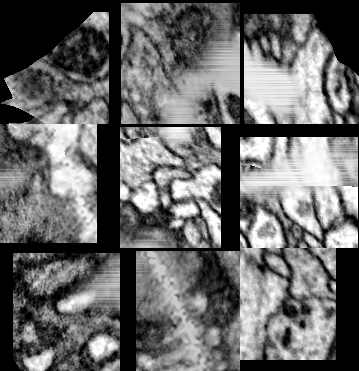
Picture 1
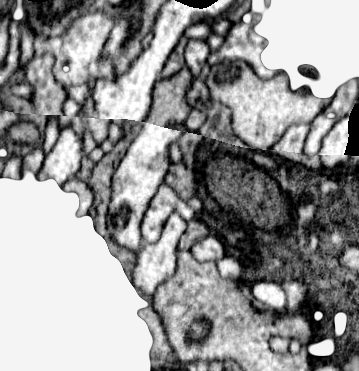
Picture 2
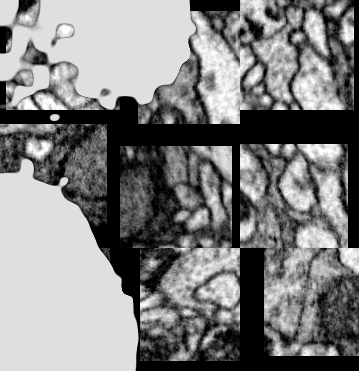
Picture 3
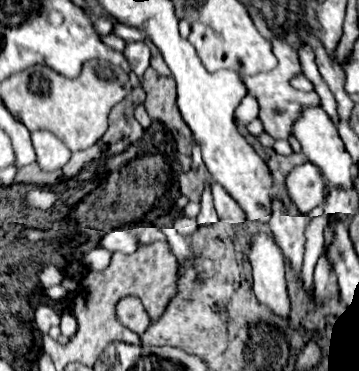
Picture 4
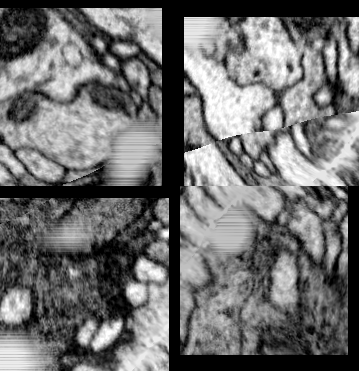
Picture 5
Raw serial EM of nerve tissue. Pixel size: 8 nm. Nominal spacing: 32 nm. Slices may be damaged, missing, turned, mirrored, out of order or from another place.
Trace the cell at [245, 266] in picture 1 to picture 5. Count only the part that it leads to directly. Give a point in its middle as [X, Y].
[232, 114]

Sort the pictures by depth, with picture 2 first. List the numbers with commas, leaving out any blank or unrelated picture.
2, 5, 4, 3, 1

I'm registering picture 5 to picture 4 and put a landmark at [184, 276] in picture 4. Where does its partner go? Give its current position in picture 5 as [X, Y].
[196, 290]

